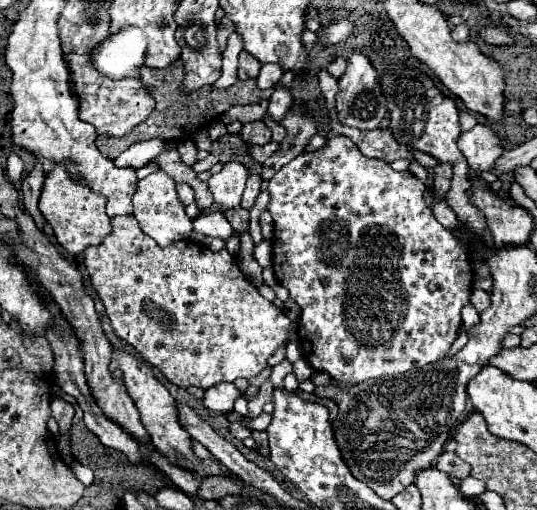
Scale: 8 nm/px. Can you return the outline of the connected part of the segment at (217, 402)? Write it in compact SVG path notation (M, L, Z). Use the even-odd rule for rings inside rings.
M221 382L221 384L211 386L211 388L205 392L203 404L205 404L209 410L231 412L231 410L233 410L233 402L235 402L237 396L241 396L241 392L235 388L235 384L231 384L231 382Z

